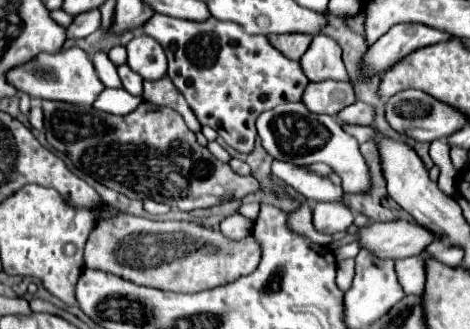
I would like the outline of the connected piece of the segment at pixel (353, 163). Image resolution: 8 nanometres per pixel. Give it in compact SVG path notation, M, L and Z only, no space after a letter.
M284 103L270 111L264 111L258 121L258 135L262 139L262 147L280 161L290 161L296 165L312 165L324 163L332 167L334 173L342 179L342 189L350 193L366 193L370 187L368 167L364 157L358 151L358 141L348 135L332 115L320 115L306 111L304 103Z

